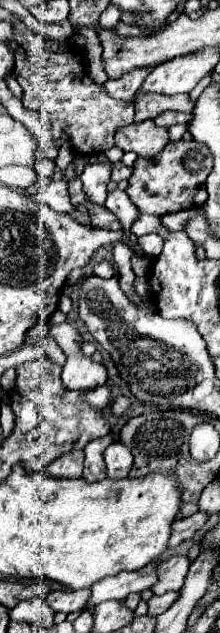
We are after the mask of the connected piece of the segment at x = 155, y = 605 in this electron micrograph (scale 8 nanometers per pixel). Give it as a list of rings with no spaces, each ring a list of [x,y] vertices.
[[[167,593],[167,595],[161,595],[161,597],[153,595],[153,597],[147,601],[147,605],[149,605],[147,615],[151,615],[151,617],[161,615],[163,611],[167,611],[167,607],[171,607],[171,603],[177,601],[177,597],[179,597],[179,593]]]

